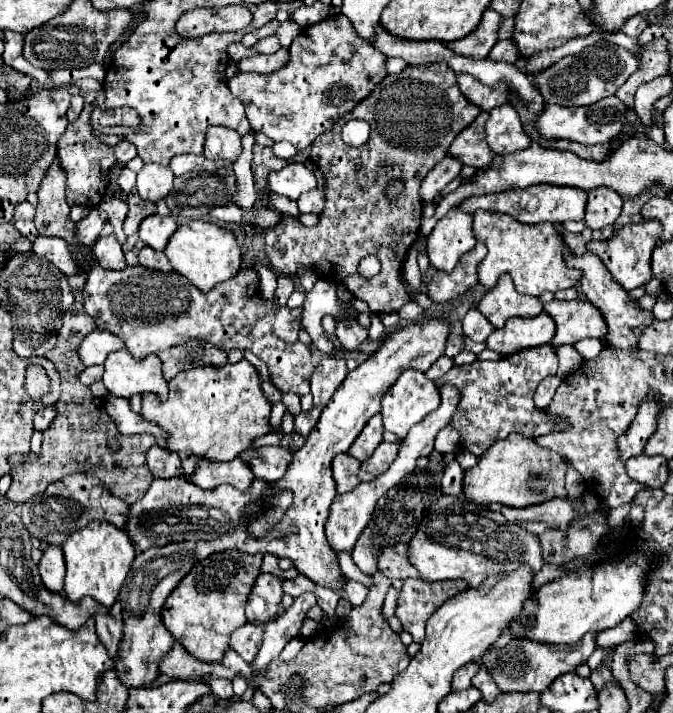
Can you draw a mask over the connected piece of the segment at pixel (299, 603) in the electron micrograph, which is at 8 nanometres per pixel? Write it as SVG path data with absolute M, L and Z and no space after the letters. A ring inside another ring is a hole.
M301 594L295 598L295 602L283 612L279 614L275 620L271 620L269 624L265 624L265 634L263 634L263 644L261 650L257 654L257 660L251 662L251 666L255 670L267 668L271 660L275 660L279 656L279 652L283 650L283 646L299 636L303 620L307 618L307 610L315 604L315 596L313 594Z

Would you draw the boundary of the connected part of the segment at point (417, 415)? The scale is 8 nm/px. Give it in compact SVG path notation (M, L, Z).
M405 370L405 374L399 376L383 396L383 426L403 440L409 428L421 422L437 406L439 390L435 388L435 384L417 370Z

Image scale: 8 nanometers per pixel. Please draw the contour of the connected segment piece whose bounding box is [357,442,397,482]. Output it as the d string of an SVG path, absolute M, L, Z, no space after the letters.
M381 442L377 446L377 450L365 460L361 462L361 468L357 470L357 478L361 482L369 482L373 480L375 476L379 476L381 472L385 472L385 468L393 462L393 456L397 454L397 444L387 444L387 442Z

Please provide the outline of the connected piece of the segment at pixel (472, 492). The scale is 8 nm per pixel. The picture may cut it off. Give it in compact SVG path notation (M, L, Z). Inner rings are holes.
M511 434L505 440L497 440L497 444L479 458L475 468L465 470L465 496L477 506L499 502L511 508L525 508L551 498L565 498L565 466L553 450L541 448L533 438Z

